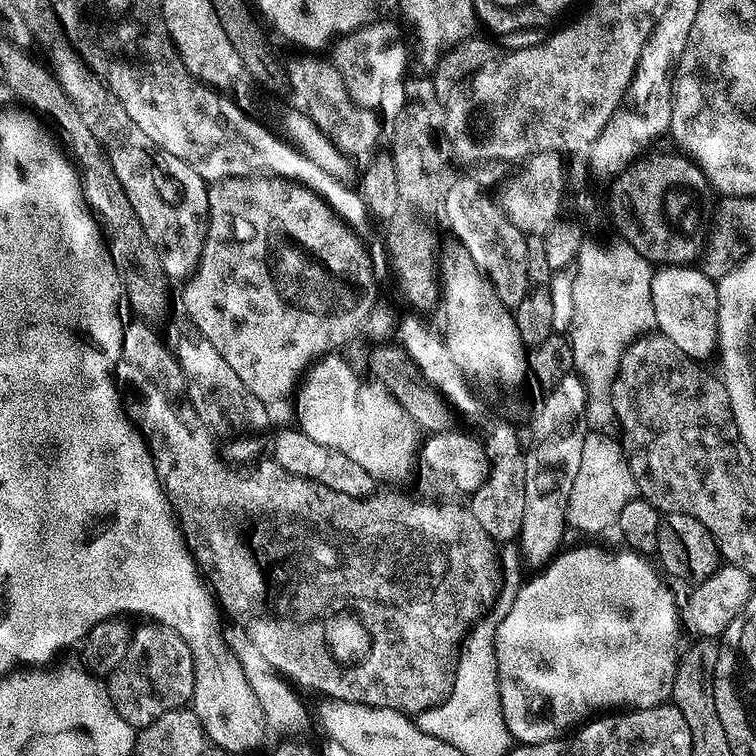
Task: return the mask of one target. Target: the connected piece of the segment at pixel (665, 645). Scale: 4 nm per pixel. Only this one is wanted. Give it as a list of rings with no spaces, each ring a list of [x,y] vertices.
[[[561,551],[533,575],[533,580],[527,579],[517,588],[514,606],[496,631],[500,705],[513,741],[541,744],[563,737],[585,717],[595,717],[605,710],[653,708],[671,697],[678,663],[676,643],[680,640],[676,600],[645,557],[623,551]]]

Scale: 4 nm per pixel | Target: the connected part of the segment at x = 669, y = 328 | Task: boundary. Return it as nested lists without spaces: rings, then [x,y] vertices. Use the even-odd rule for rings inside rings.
[[[665,264],[657,267],[650,278],[650,299],[654,301],[654,318],[659,335],[670,338],[682,354],[692,360],[707,361],[707,356],[718,348],[718,290],[717,281],[711,280],[699,266]]]

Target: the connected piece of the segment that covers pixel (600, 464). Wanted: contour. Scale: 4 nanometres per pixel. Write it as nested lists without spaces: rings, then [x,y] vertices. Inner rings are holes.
[[[589,431],[583,442],[581,465],[568,500],[568,523],[573,529],[576,527],[584,532],[611,529],[626,502],[638,494],[623,445],[600,432],[603,431]]]

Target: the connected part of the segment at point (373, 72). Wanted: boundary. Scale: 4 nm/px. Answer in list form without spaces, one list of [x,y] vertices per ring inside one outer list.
[[[380,23],[341,35],[330,55],[331,64],[337,68],[350,98],[360,109],[376,110],[382,90],[400,82],[404,76],[404,48],[400,44],[388,44],[388,28]]]

